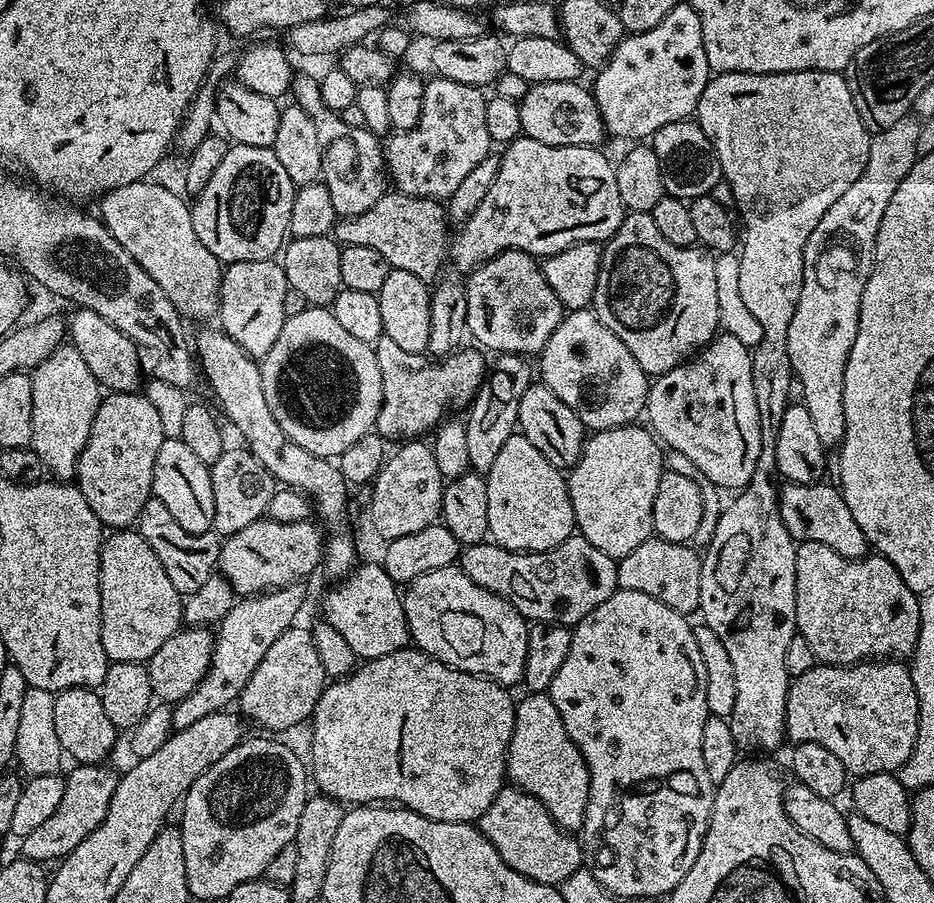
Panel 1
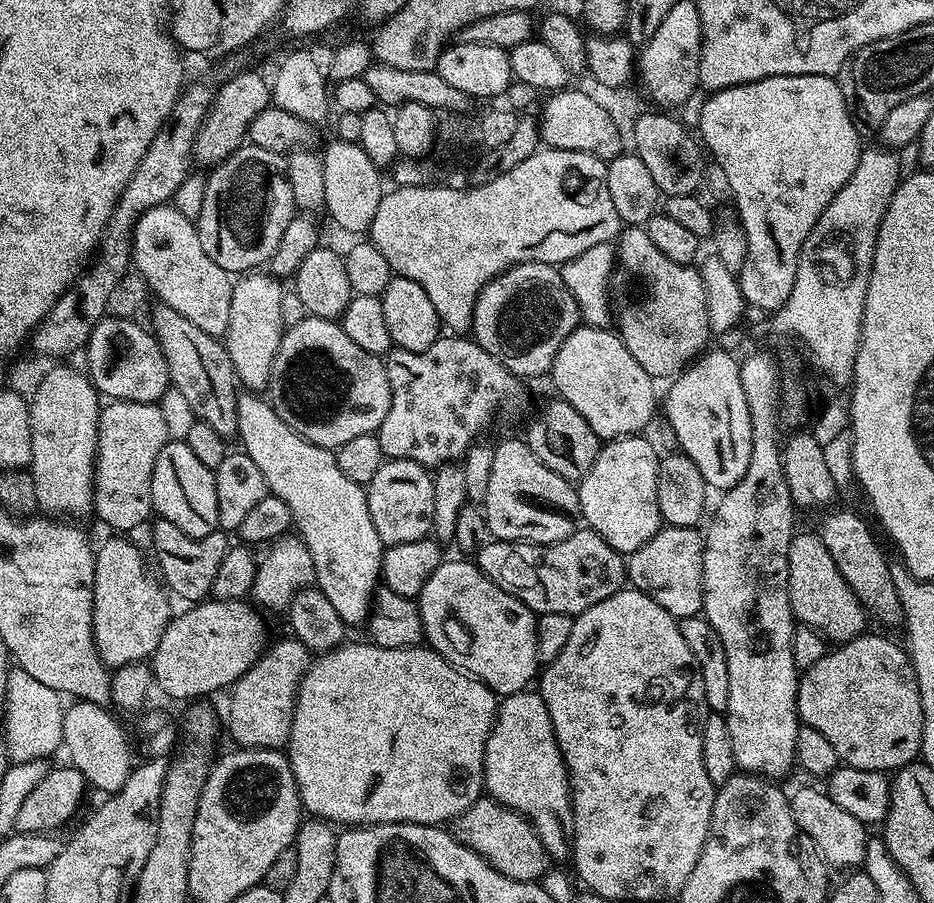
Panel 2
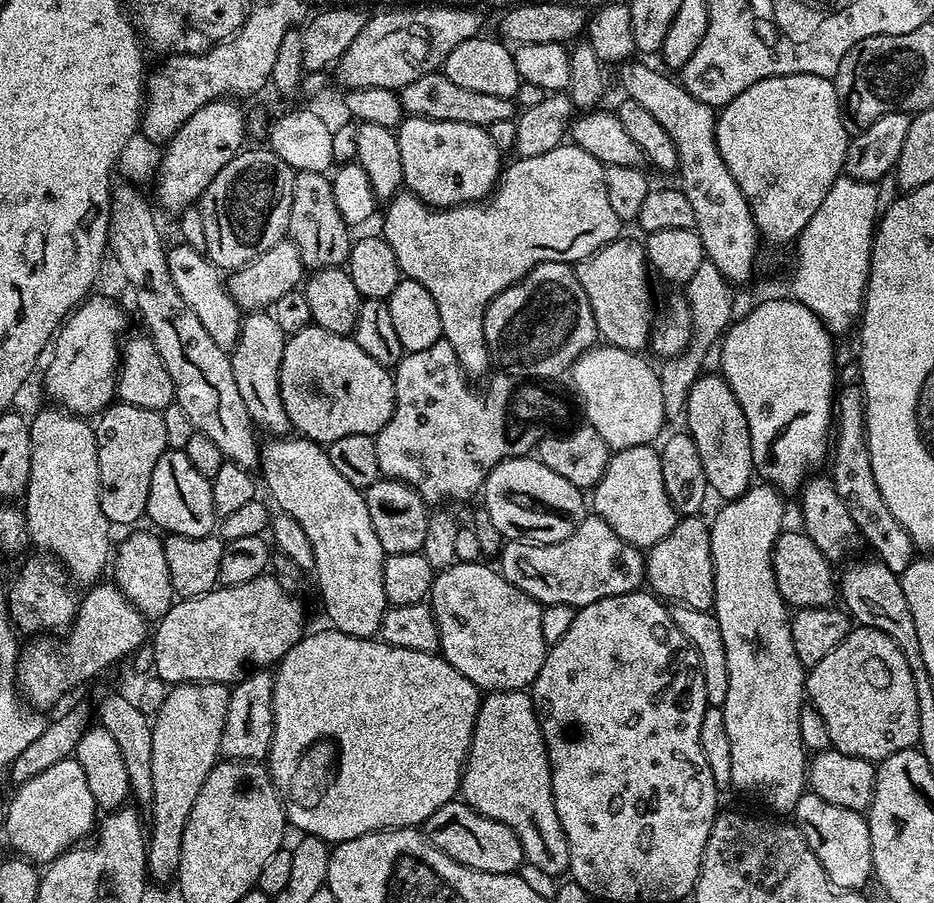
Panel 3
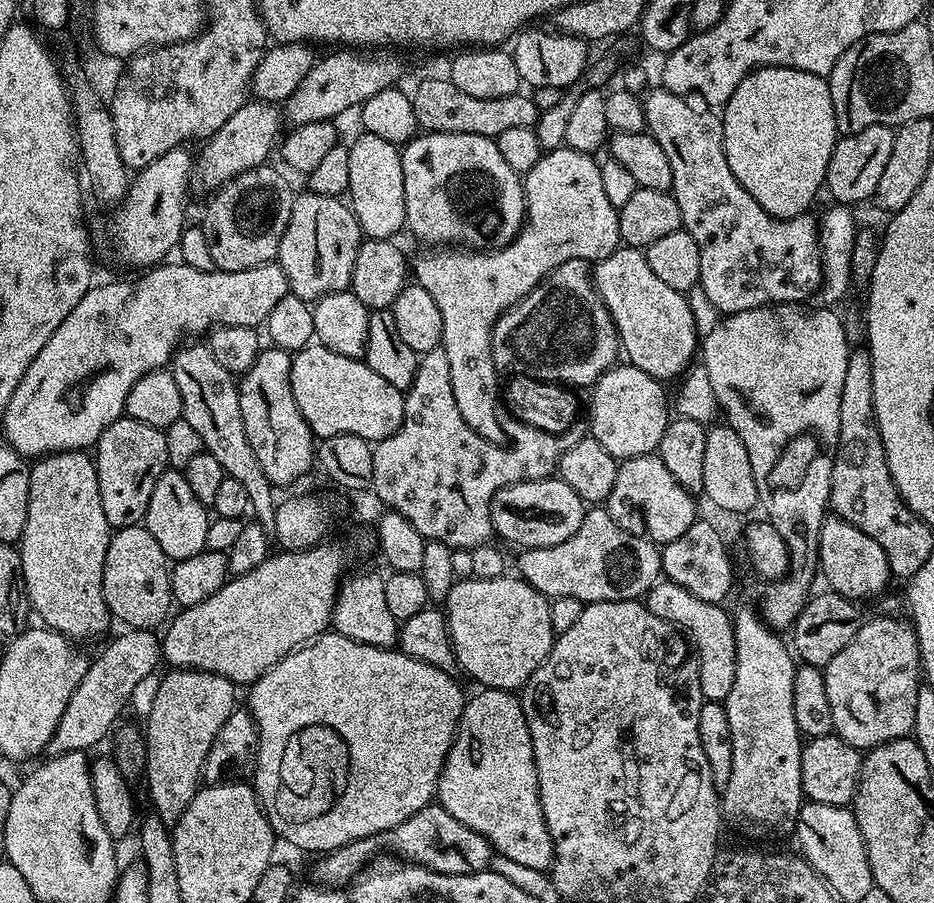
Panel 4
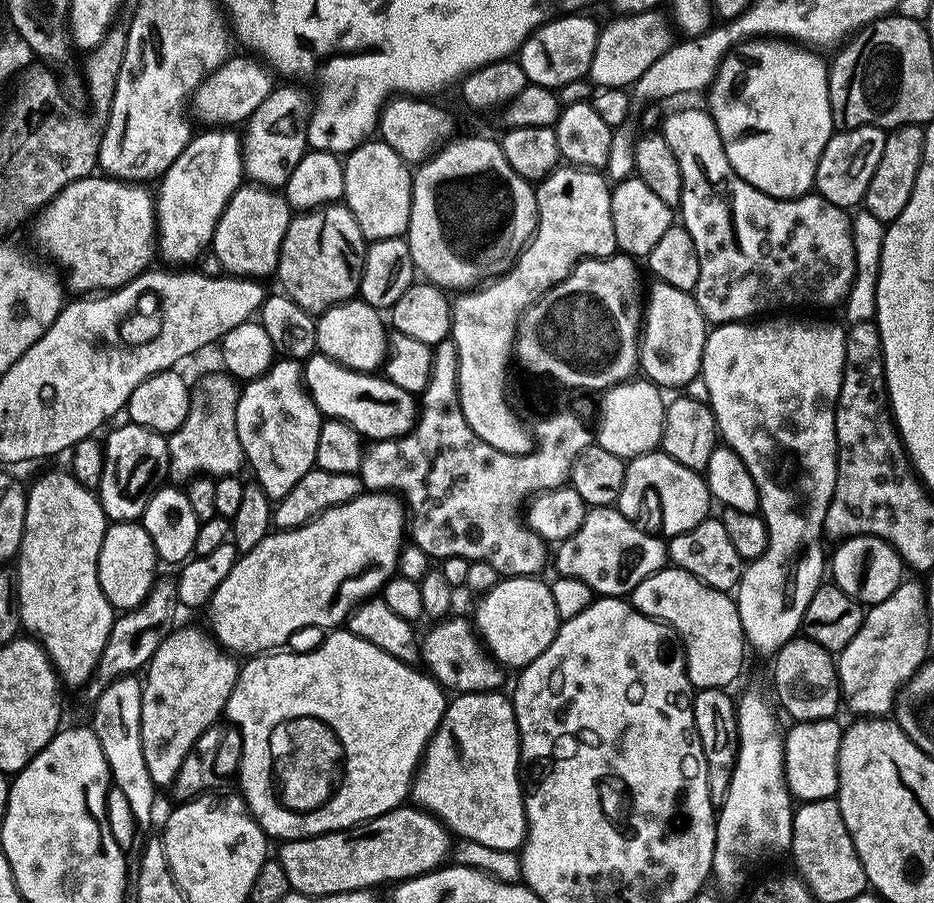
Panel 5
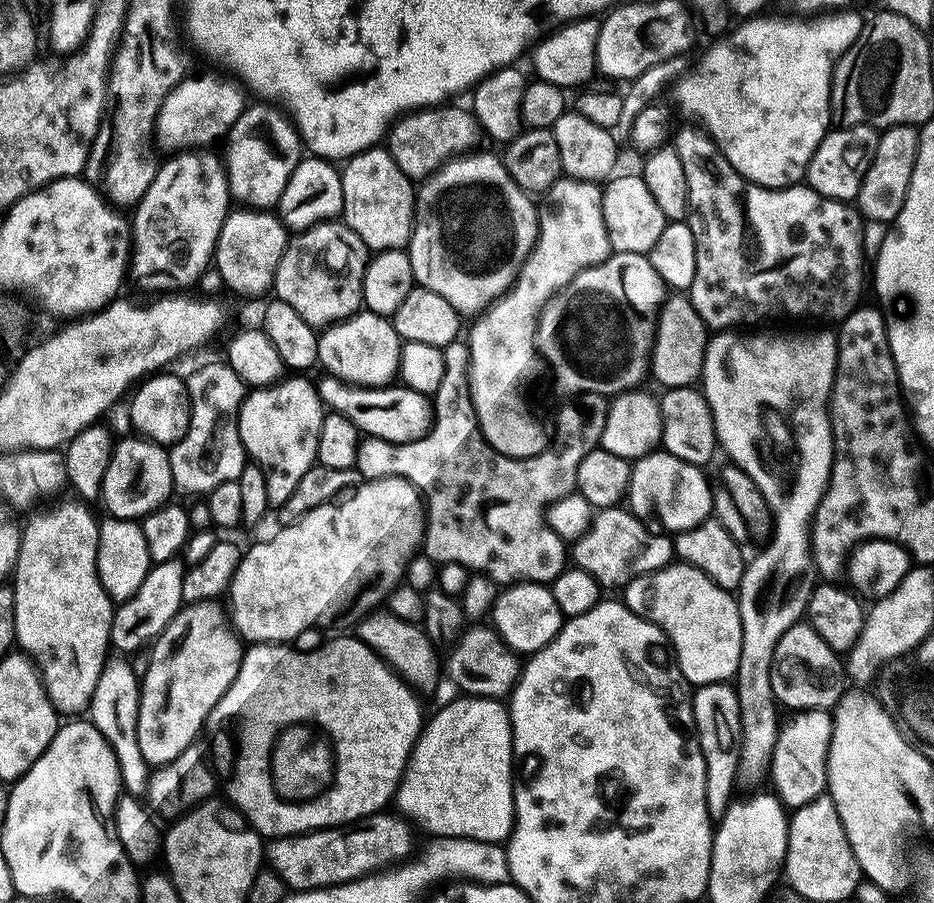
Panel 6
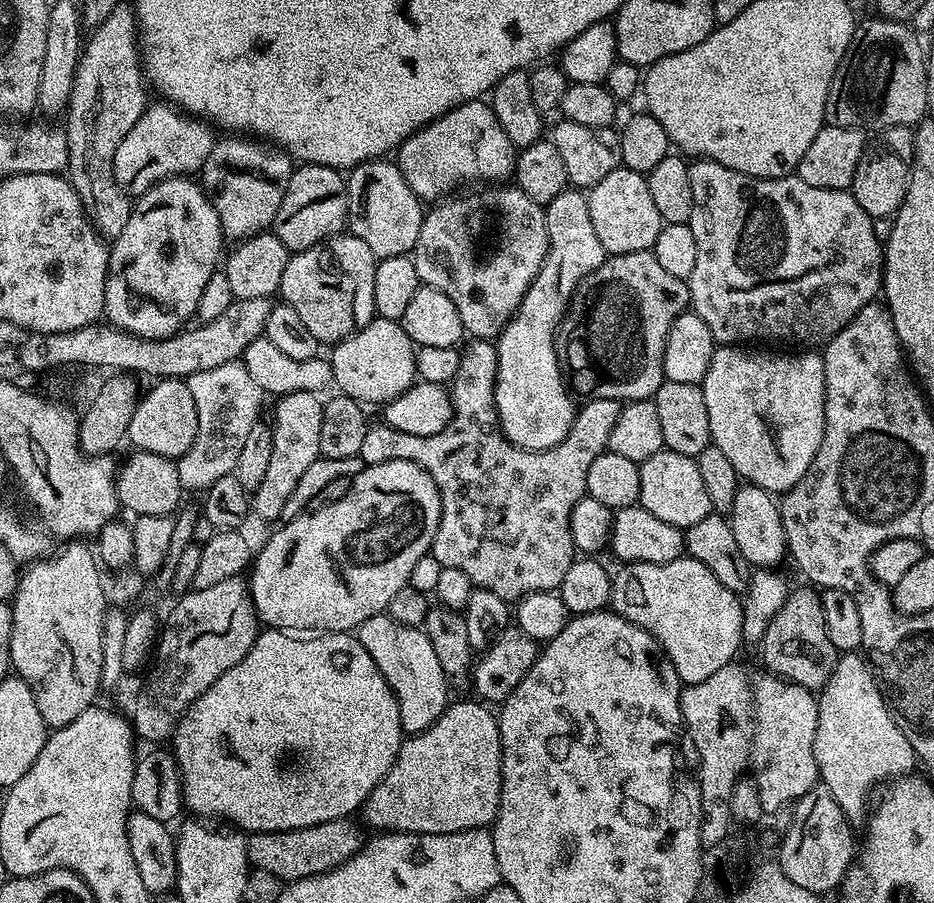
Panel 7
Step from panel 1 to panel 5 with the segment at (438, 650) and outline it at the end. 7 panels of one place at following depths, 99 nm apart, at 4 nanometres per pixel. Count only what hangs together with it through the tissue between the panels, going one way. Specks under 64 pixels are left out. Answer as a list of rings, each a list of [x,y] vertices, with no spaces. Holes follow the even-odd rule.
[[[536,576],[501,578],[490,591],[483,593],[479,600],[474,627],[492,659],[508,670],[522,670],[527,664],[534,662],[534,658],[538,658],[538,654],[542,654],[542,650],[546,650],[546,646],[554,642],[556,631],[562,623],[558,610],[554,610],[554,594],[551,587],[547,583],[543,584]]]

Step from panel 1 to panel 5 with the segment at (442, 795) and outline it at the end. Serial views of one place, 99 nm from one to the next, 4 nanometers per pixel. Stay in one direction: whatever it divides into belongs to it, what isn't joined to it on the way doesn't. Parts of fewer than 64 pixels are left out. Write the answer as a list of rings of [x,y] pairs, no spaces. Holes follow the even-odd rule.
[[[332,630],[325,636],[328,637],[309,652],[273,650],[245,659],[239,669],[234,690],[228,699],[226,716],[240,727],[239,791],[248,803],[248,811],[258,821],[265,836],[269,838],[277,836],[277,841],[280,842],[321,836],[327,832],[341,832],[344,828],[355,828],[358,824],[364,824],[367,820],[373,820],[401,807],[409,799],[412,782],[416,779],[416,770],[420,767],[424,752],[427,751],[428,744],[442,722],[444,712],[448,709],[449,697],[445,689],[432,679],[427,671],[386,654],[386,650],[378,650],[378,646],[358,638],[353,632]]]

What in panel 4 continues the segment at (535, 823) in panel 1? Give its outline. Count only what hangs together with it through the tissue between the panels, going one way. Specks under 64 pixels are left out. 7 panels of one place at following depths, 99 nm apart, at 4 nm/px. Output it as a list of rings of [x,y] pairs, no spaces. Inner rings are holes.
[[[439,802],[427,804],[404,822],[389,829],[386,839],[393,853],[413,864],[421,864],[432,872],[442,874],[470,874],[483,872],[491,865],[494,855],[492,844],[478,830],[462,826]]]

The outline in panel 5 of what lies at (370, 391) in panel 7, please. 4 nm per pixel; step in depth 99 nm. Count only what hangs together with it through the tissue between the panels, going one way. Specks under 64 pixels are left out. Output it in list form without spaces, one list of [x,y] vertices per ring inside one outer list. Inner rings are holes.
[[[359,298],[344,300],[332,308],[327,308],[324,313],[315,317],[316,347],[319,355],[329,356],[355,372],[375,373],[383,365],[384,357],[388,354],[390,335],[385,317],[383,320],[380,316],[383,316],[381,309],[370,306]]]

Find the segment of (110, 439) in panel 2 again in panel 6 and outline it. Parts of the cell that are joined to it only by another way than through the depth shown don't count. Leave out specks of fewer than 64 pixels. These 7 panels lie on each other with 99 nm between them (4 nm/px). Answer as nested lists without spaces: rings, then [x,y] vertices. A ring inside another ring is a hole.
[[[117,439],[112,449],[112,457],[109,458],[100,488],[100,496],[108,507],[106,512],[109,517],[139,521],[154,509],[164,507],[171,497],[168,495],[173,495],[174,485],[167,451],[152,440],[135,439]]]

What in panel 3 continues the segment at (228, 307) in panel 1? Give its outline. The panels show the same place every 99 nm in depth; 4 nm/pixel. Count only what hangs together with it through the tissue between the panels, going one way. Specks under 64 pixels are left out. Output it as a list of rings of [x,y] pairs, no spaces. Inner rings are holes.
[[[252,310],[240,321],[240,337],[230,349],[234,382],[238,386],[238,394],[242,394],[242,402],[246,402],[246,410],[250,414],[253,425],[257,429],[272,432],[273,437],[280,438],[289,431],[286,406],[282,406],[282,390],[280,389],[280,371],[282,370],[282,354],[286,343],[286,334],[278,322],[274,322],[271,311]]]

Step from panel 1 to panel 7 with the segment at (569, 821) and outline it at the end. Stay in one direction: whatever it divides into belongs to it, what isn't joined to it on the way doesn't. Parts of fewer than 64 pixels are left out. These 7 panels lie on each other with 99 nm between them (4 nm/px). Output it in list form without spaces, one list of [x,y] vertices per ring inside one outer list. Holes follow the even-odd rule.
[[[479,699],[460,700],[449,703],[444,713],[438,717],[423,732],[409,735],[407,739],[401,743],[396,760],[392,763],[391,770],[382,778],[382,782],[378,782],[378,786],[374,786],[374,790],[366,798],[362,809],[363,823],[370,827],[376,828],[372,830],[383,830],[384,832],[416,832],[420,836],[426,834],[450,834],[451,832],[465,832],[471,828],[487,829],[493,823],[500,809],[500,795],[502,794],[502,746],[500,745],[500,721],[495,711],[491,712],[487,703],[481,702]]]

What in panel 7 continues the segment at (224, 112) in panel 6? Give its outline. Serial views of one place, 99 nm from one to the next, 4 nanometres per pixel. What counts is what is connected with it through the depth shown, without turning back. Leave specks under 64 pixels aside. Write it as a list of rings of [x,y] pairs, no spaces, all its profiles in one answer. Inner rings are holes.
[[[171,102],[160,103],[164,104],[149,103],[142,114],[142,118],[138,118],[138,122],[134,122],[134,126],[130,126],[130,130],[126,130],[126,138],[122,138],[122,142],[118,142],[118,150],[114,152],[114,162],[112,163],[114,176],[121,188],[136,198],[143,196],[155,184],[162,183],[170,176],[199,173],[200,167],[206,162],[206,158],[210,158],[210,150],[214,143],[214,135],[212,136],[214,128],[207,119],[189,114]]]

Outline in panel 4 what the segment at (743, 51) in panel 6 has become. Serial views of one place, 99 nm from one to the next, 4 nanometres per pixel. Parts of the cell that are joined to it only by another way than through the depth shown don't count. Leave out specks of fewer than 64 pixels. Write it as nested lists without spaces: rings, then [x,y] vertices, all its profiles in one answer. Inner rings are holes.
[[[756,68],[748,73],[722,108],[724,153],[734,178],[771,216],[789,220],[805,215],[828,179],[830,156],[838,139],[836,111],[827,79],[797,68]]]

